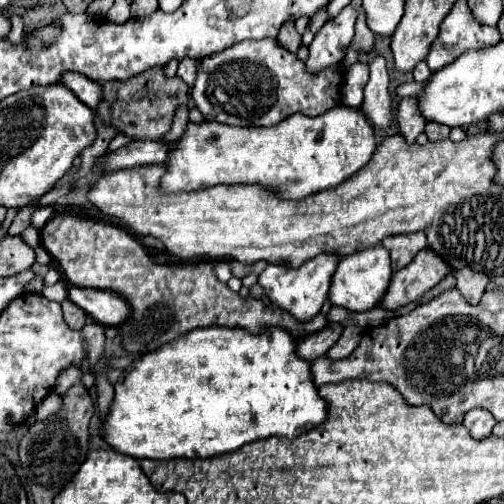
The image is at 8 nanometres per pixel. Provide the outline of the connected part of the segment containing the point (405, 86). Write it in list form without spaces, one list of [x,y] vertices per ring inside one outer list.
[[[412,81],[410,83],[403,83],[397,87],[396,93],[401,98],[414,96],[417,93],[419,93],[419,91],[421,91],[421,89],[423,89],[425,85],[427,85],[427,81],[424,81],[423,83],[419,83],[415,81]]]

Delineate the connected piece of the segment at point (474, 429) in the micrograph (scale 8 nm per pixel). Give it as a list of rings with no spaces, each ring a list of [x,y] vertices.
[[[473,409],[473,411],[469,411],[465,415],[465,421],[463,421],[463,425],[469,429],[471,437],[475,437],[475,439],[489,437],[491,431],[493,431],[493,427],[495,427],[495,423],[497,421],[485,409]]]

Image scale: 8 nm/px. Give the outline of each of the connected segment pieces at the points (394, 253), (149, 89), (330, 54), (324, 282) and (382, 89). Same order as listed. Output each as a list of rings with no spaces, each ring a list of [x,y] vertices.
[[[423,231],[417,233],[409,233],[409,235],[399,235],[399,237],[385,237],[385,241],[381,241],[389,253],[391,253],[391,265],[393,271],[403,269],[421,249],[427,247],[427,237]]]
[[[149,69],[129,81],[111,81],[103,83],[103,101],[97,107],[97,113],[107,121],[107,125],[115,125],[123,131],[123,135],[135,139],[159,139],[163,137],[173,123],[175,111],[181,105],[189,105],[189,87],[175,75],[167,79],[163,69]]]
[[[347,5],[337,17],[325,23],[325,27],[315,35],[313,43],[309,45],[309,57],[305,61],[305,69],[309,69],[309,73],[319,73],[321,69],[343,59],[345,49],[353,39],[355,19],[355,7]]]
[[[323,253],[305,261],[299,269],[287,269],[283,265],[267,265],[267,269],[259,275],[259,285],[265,289],[271,303],[283,307],[285,311],[289,311],[293,317],[301,321],[309,321],[321,311],[323,303],[327,301],[327,291],[329,291],[337,261],[339,261],[337,255]]]
[[[375,57],[369,63],[371,69],[371,79],[365,87],[365,101],[361,105],[361,111],[365,113],[365,117],[377,125],[377,127],[389,127],[391,125],[391,95],[389,95],[389,77],[387,77],[387,69],[385,69],[385,59],[383,57]]]

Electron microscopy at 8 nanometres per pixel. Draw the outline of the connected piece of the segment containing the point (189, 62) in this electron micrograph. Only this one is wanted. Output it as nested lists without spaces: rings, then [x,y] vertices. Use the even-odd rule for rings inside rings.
[[[185,59],[179,63],[179,69],[177,69],[177,75],[189,85],[193,87],[195,83],[195,77],[197,77],[197,63],[193,59]]]

